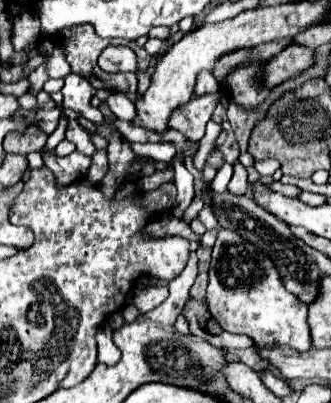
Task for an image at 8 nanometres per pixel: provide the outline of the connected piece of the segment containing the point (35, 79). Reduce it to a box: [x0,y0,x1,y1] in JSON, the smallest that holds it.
[28,62,48,92]

